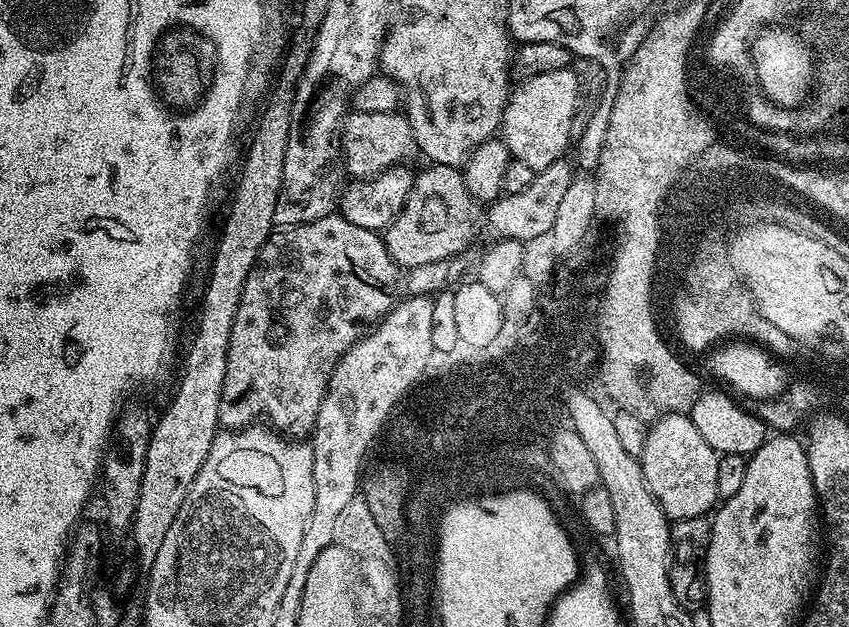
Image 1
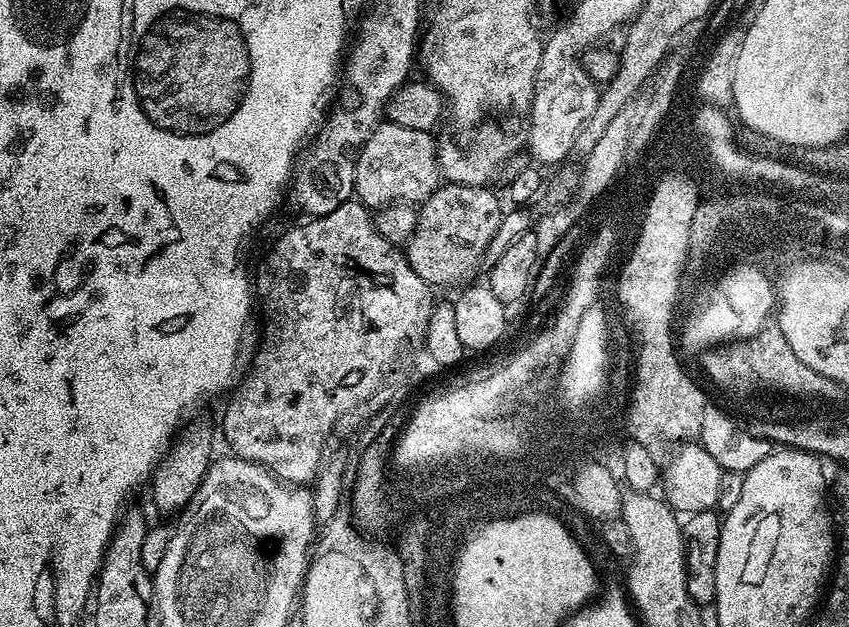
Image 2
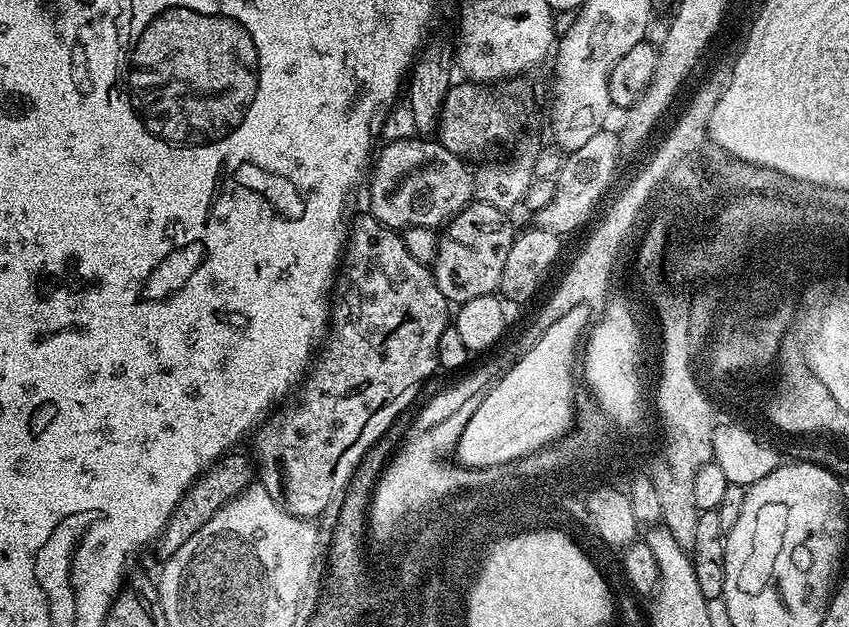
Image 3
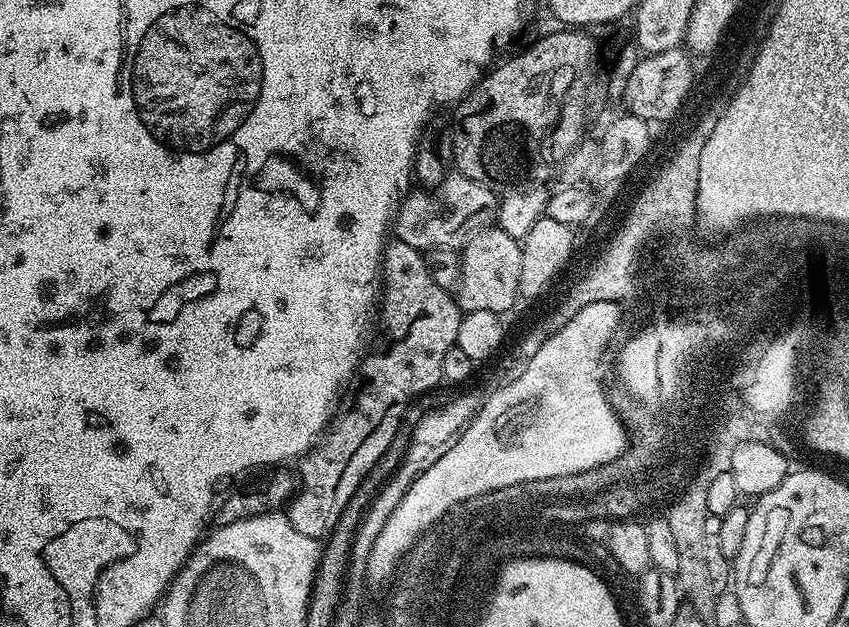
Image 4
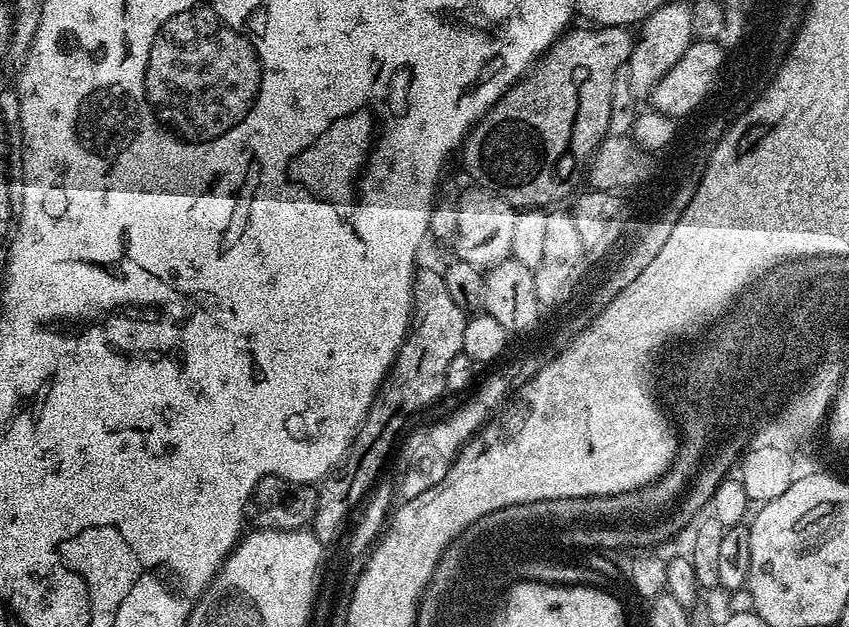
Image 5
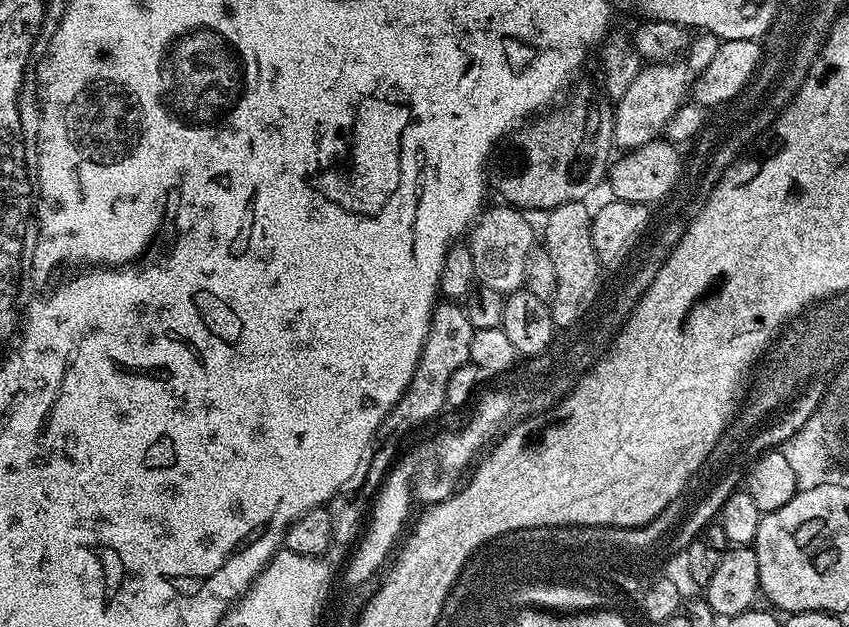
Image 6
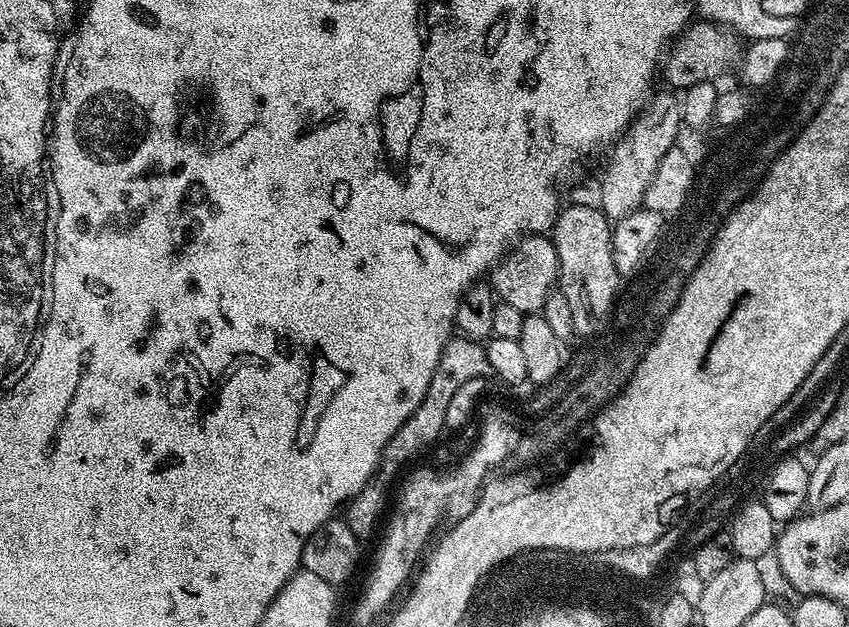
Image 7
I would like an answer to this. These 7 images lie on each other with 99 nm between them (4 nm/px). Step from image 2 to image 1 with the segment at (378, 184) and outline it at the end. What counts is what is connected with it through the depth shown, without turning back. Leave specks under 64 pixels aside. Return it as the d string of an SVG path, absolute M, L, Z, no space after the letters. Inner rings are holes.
M349 111L338 129L338 144L342 149L342 168L352 178L371 178L408 162L417 151L412 127L407 115L399 111L376 114Z

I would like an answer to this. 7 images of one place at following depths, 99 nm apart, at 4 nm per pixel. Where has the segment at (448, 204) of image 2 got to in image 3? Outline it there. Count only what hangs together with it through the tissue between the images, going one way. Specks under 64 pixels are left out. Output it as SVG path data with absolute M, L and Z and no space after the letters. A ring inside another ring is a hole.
M473 202L458 213L439 233L440 241L436 251L436 263L431 265L432 276L436 279L438 290L448 299L449 305L459 306L470 302L470 298L491 296L499 289L502 266L506 266L506 254L514 239L509 213L498 210L489 204Z

